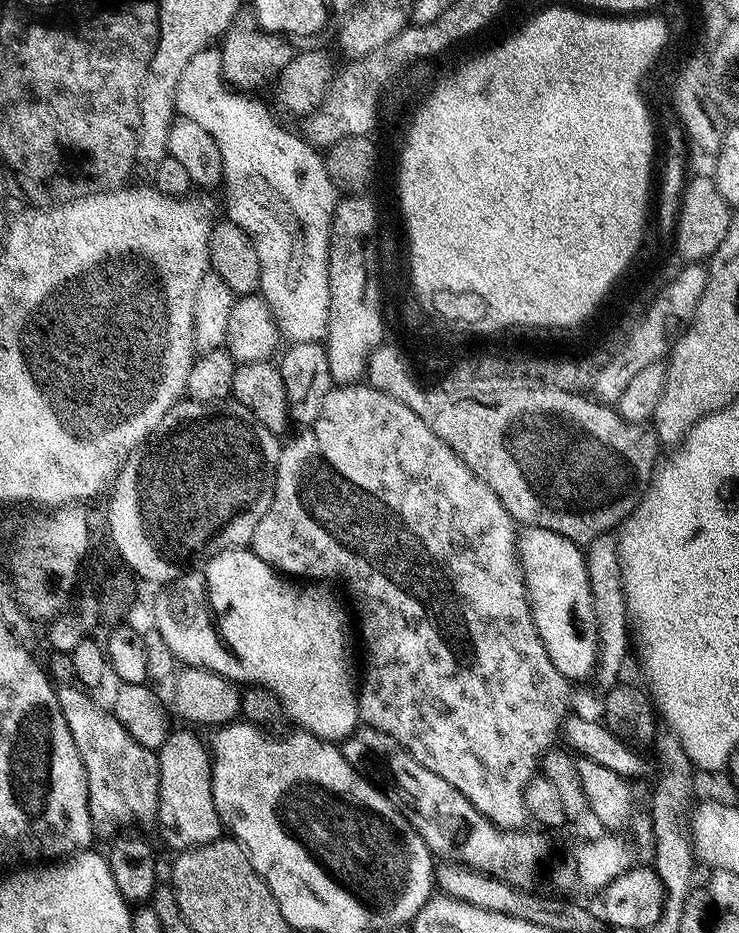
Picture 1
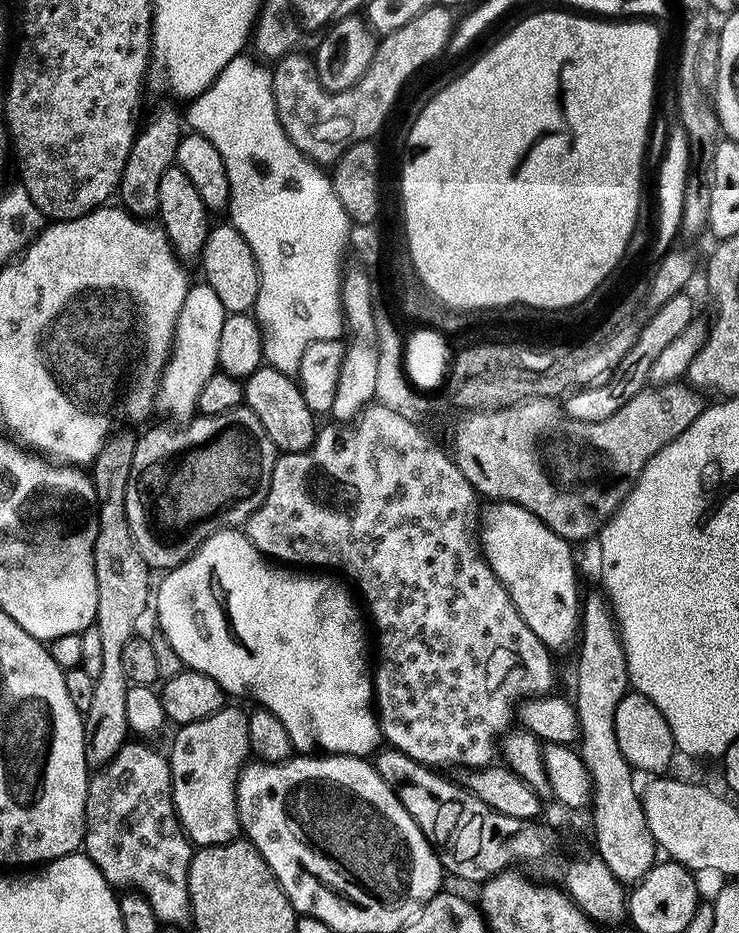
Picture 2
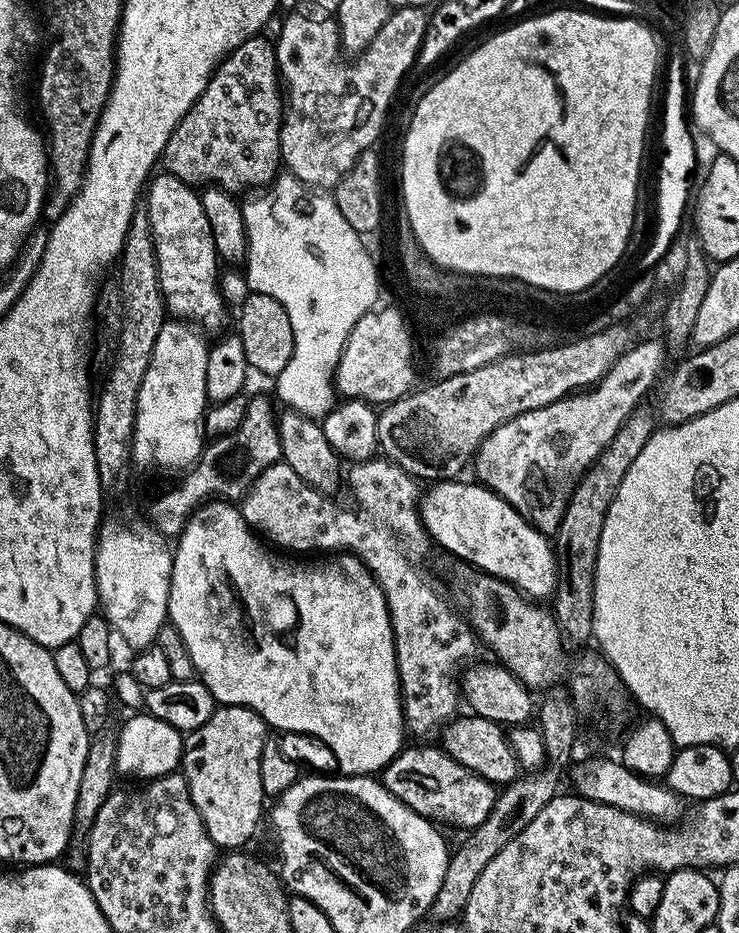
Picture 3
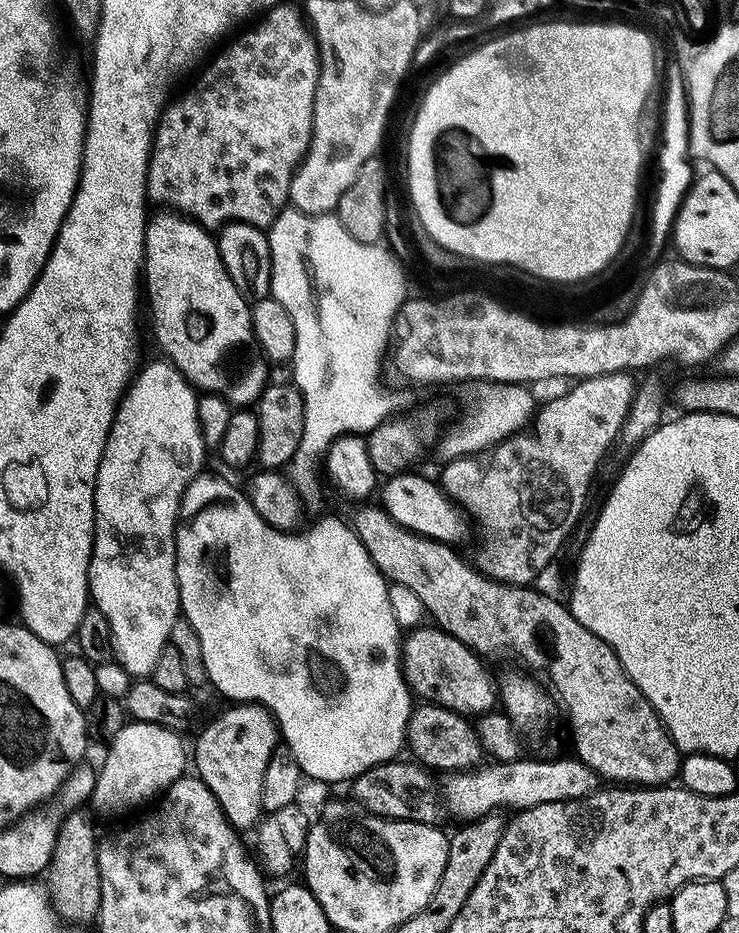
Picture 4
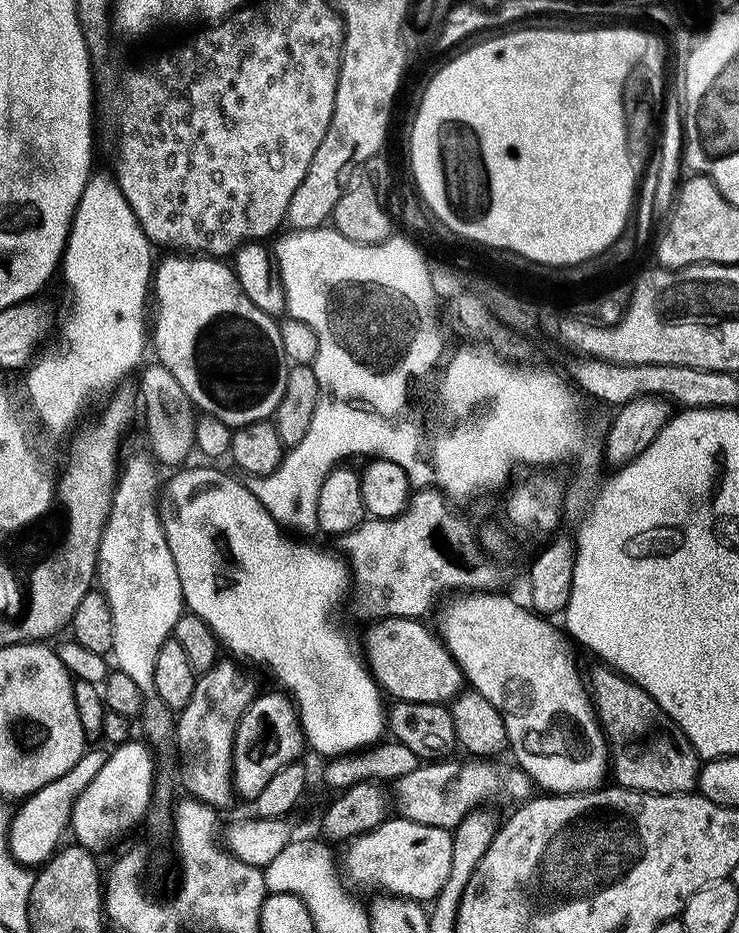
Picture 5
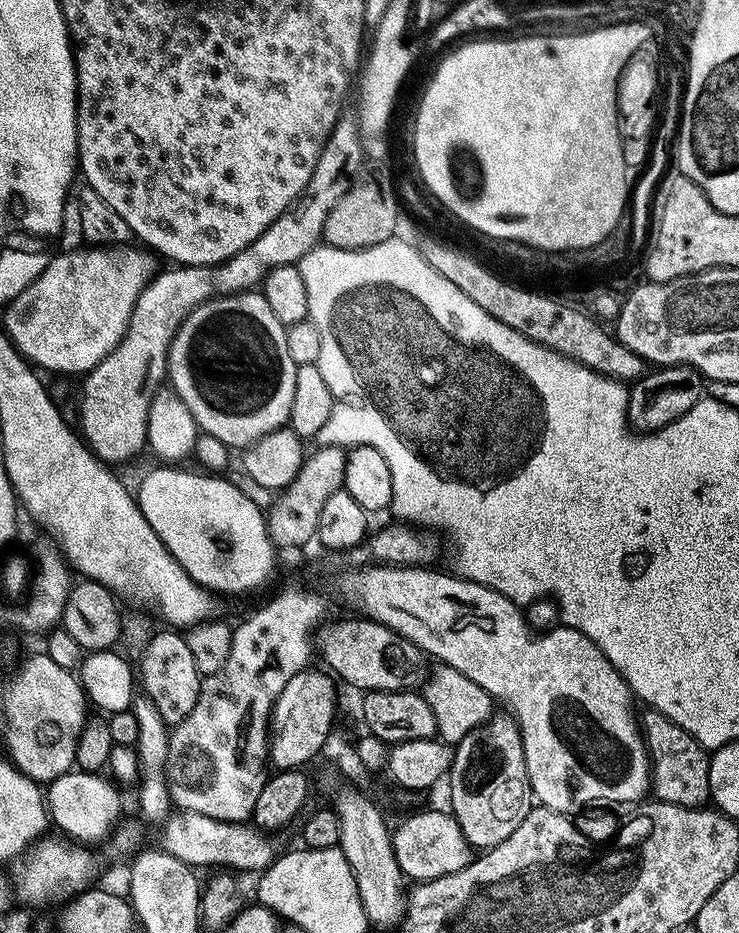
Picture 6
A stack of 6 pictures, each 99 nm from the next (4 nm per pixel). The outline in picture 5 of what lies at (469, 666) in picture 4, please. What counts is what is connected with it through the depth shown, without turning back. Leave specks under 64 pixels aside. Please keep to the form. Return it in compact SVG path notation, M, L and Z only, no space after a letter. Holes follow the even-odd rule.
M386 616L375 621L376 624L364 636L362 655L367 663L376 683L380 685L381 693L392 695L393 701L426 702L427 704L443 704L456 699L465 687L466 681L458 662L450 654L450 650L435 631L432 632L426 625L420 624L419 619L411 616Z

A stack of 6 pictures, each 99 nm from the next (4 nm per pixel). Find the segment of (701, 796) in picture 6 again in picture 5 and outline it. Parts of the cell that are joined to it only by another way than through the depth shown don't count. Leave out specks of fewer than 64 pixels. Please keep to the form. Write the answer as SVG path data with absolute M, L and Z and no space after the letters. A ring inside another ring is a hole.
M599 666L586 676L592 705L610 745L610 772L621 788L653 792L659 796L682 796L697 791L702 757L670 717L638 687L615 668Z

